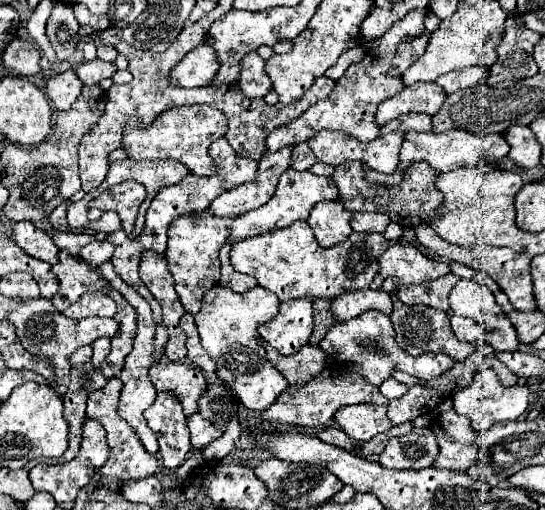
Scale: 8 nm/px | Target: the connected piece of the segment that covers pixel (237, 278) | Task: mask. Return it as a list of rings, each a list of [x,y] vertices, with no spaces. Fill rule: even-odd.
[[[223,246],[219,252],[219,258],[221,258],[221,280],[219,280],[219,284],[231,288],[233,292],[247,292],[253,286],[257,286],[257,282],[253,276],[247,276],[247,274],[233,270],[233,266],[229,262],[229,250],[231,250],[231,246]]]

